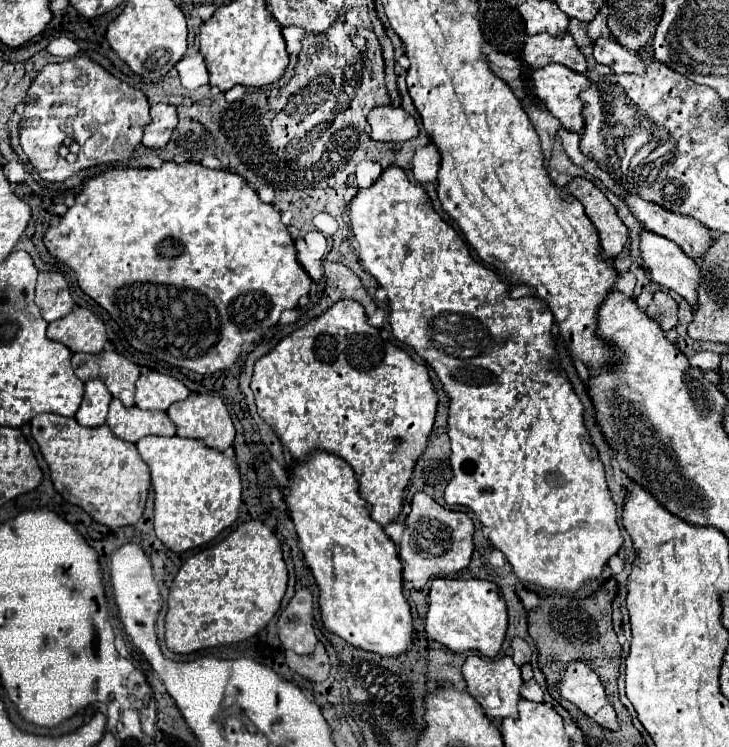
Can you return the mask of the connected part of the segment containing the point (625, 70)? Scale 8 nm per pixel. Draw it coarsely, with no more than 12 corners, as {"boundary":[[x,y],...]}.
{"boundary":[[611,38],[593,44],[593,56],[615,74],[645,74],[639,54]]}

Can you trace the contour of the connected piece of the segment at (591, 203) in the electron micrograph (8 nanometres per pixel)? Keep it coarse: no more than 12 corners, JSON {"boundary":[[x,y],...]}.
{"boundary":[[585,178],[563,192],[583,204],[599,232],[601,256],[617,258],[627,242],[607,196]]}

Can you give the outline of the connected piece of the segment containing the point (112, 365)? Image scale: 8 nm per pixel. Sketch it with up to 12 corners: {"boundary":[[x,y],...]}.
{"boundary":[[105,350],[73,354],[75,376],[99,378],[113,398],[133,406],[139,368]]}

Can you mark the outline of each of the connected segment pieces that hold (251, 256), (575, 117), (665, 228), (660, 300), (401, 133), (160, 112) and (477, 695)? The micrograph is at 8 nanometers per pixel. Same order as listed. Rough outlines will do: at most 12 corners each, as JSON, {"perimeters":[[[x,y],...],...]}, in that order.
{"perimeters":[[[193,162],[43,242],[135,350],[213,374],[307,296],[273,204]],[[559,64],[531,76],[561,126],[581,134],[589,78]],[[627,194],[631,214],[649,232],[703,258],[713,236],[697,220]],[[655,292],[647,316],[665,332],[677,324],[677,302]],[[403,108],[369,112],[371,138],[407,142],[417,122]],[[171,104],[151,106],[141,144],[163,148],[177,126]],[[469,656],[467,692],[489,718],[515,718],[521,668]]]}

